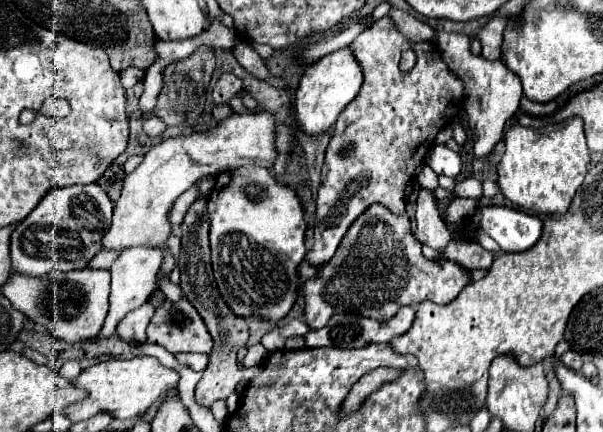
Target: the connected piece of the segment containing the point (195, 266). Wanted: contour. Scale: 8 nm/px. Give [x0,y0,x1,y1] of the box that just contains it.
[179,199,262,405]

